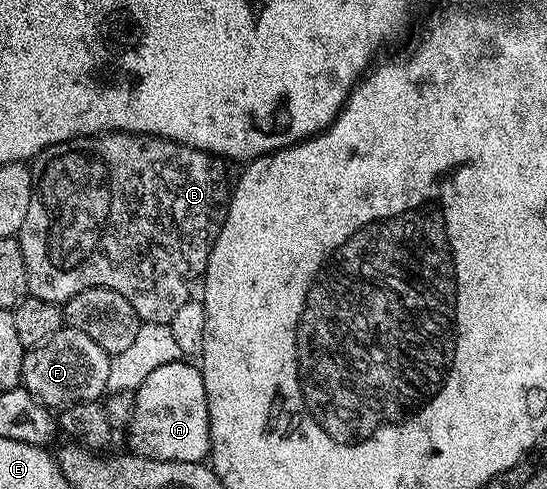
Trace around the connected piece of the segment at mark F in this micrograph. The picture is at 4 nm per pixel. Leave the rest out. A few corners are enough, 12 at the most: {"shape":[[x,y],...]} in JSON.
{"shape":[[64,326],[23,356],[21,386],[48,409],[94,403],[111,356]]}

